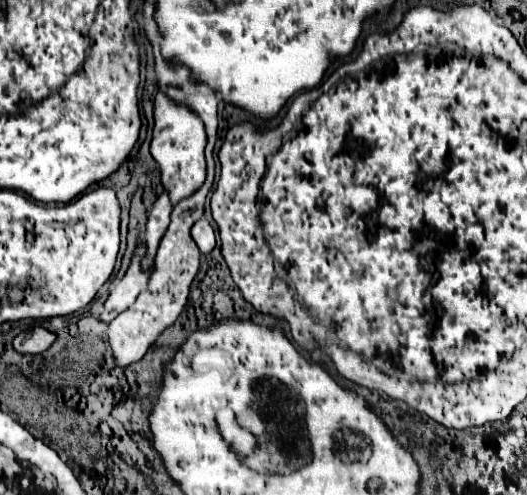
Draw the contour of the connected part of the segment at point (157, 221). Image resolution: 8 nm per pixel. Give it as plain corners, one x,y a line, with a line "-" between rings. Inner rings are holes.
161,193
149,213
147,227
145,227
145,241
147,241
147,257
155,257
155,251
159,247
161,237
165,235
169,223
171,223
171,211
173,203
169,199
169,193

